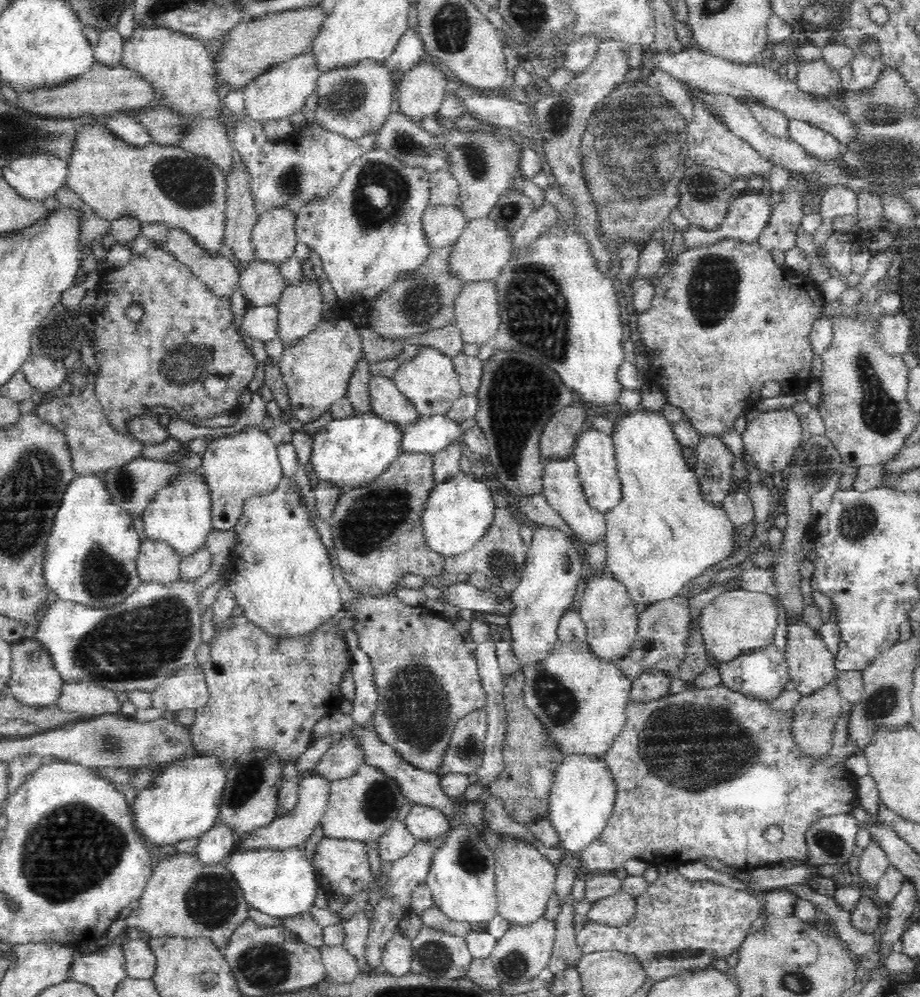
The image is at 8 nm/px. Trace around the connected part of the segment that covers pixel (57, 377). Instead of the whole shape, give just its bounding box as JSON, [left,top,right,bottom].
[20,352,69,394]

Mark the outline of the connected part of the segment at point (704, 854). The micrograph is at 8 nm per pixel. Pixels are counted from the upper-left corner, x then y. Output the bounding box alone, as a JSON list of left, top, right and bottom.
[578,683,860,873]

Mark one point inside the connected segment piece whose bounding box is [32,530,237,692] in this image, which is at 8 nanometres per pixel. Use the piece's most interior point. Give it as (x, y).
(135, 644)

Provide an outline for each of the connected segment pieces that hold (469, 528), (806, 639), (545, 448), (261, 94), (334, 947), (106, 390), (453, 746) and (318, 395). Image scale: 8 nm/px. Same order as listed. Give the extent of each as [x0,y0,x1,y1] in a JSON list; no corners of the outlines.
[[422,472,497,557],[783,613,838,696],[540,406,586,458],[244,43,321,121],[319,943,358,981],[90,246,256,433],[438,708,486,775],[280,314,362,425]]

